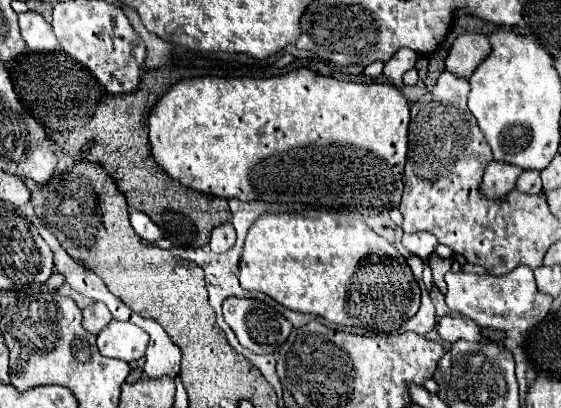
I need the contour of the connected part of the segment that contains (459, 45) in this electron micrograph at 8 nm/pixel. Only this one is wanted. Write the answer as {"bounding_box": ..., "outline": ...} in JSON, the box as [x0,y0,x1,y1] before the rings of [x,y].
{"bounding_box":[446,32,490,76],"outline":[[[466,32],[458,36],[452,44],[450,54],[446,58],[446,70],[454,74],[458,72],[458,76],[470,76],[488,54],[490,40],[486,40],[486,34]]]}

